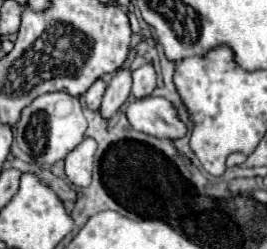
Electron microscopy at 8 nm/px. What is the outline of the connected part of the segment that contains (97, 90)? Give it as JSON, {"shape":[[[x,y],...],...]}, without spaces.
{"shape":[[[99,78],[93,82],[93,86],[85,92],[85,102],[89,106],[89,110],[99,110],[99,104],[101,104],[101,98],[103,98],[103,92],[105,92],[105,82]]]}

